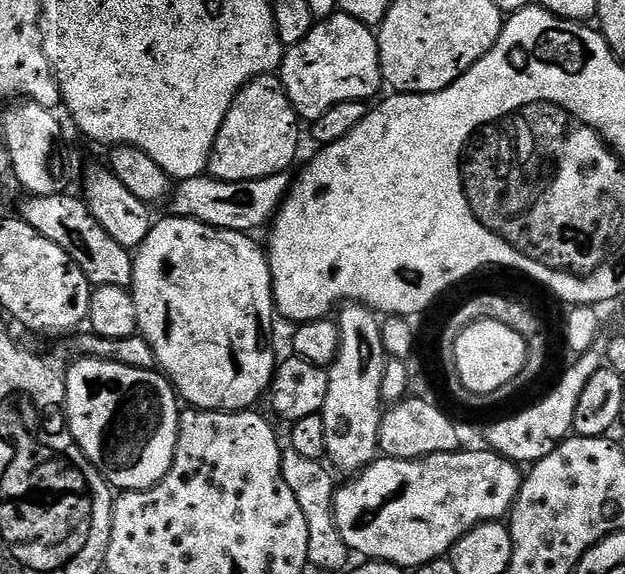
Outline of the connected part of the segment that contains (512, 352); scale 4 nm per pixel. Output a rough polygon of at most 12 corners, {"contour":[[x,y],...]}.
{"contour":[[477,320],[457,336],[455,366],[467,390],[489,396],[513,384],[526,337]]}

